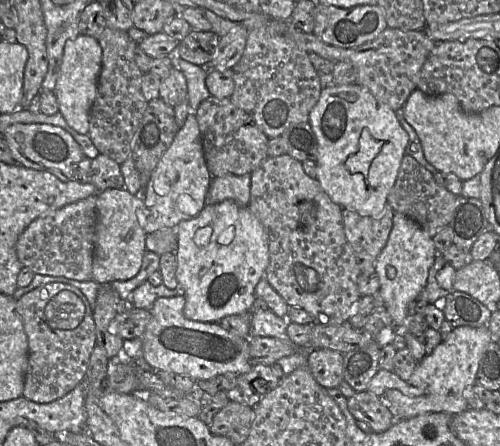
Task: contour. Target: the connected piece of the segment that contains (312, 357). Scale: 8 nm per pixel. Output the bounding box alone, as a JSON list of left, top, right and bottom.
[307,349,343,388]

